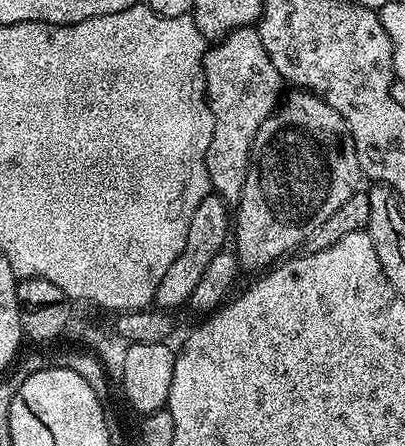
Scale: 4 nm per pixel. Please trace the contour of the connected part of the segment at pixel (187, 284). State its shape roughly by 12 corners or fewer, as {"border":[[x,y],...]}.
{"border":[[206,194],[192,212],[184,252],[160,280],[153,305],[189,303],[212,256],[227,245],[231,207]]}

